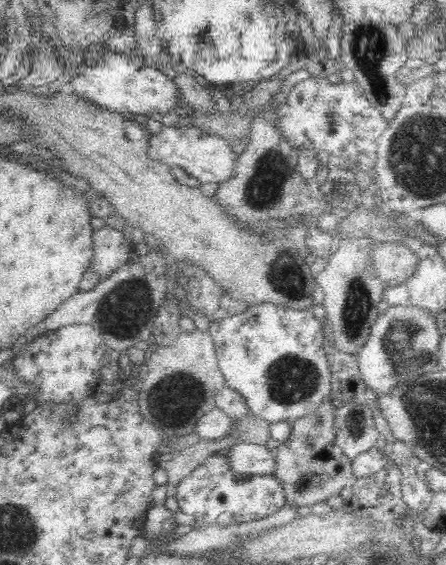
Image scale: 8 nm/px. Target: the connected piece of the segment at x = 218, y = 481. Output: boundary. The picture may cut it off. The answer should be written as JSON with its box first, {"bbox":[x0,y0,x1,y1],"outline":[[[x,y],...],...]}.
{"bbox":[175,451,286,532],"outline":[[[225,451],[205,458],[203,464],[177,485],[175,497],[182,518],[196,528],[236,525],[246,532],[256,525],[273,522],[278,510],[286,505],[285,491],[280,480],[274,475],[238,476],[231,468]]]}

